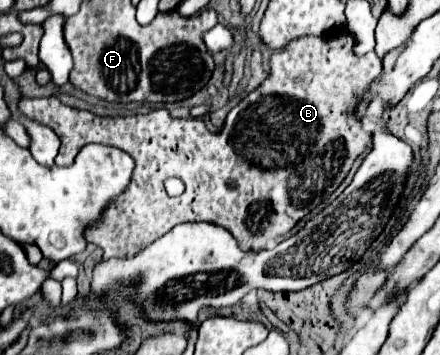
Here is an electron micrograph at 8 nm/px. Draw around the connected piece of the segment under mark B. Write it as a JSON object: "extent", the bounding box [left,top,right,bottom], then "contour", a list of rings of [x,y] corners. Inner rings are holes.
{"extent":[18,25,382,259],"contour":[[[340,25],[338,29],[334,29],[334,33],[328,33],[328,35],[322,35],[322,37],[298,37],[298,41],[290,41],[290,45],[286,45],[282,51],[274,53],[270,57],[270,75],[266,77],[266,81],[260,87],[256,87],[250,95],[246,95],[242,99],[242,103],[238,103],[228,113],[226,123],[224,123],[220,133],[210,133],[206,129],[206,125],[200,123],[200,119],[172,119],[166,109],[154,109],[154,111],[144,113],[144,115],[128,115],[128,117],[98,117],[98,115],[92,115],[88,111],[72,109],[72,107],[60,103],[60,99],[56,95],[44,97],[44,99],[30,99],[30,97],[24,99],[22,97],[20,103],[18,103],[18,109],[22,111],[24,117],[34,119],[34,121],[42,121],[42,125],[48,125],[60,137],[62,145],[60,145],[60,151],[56,155],[56,165],[72,165],[72,161],[78,155],[78,151],[84,145],[88,145],[88,143],[100,143],[100,145],[112,145],[112,147],[124,149],[134,159],[134,173],[130,177],[130,185],[126,187],[126,193],[122,193],[122,197],[116,197],[110,205],[106,205],[106,213],[96,221],[96,225],[90,225],[86,229],[86,241],[102,247],[106,259],[108,257],[132,257],[138,251],[142,251],[144,247],[148,247],[152,241],[156,241],[158,237],[166,235],[174,225],[186,223],[186,221],[208,221],[208,223],[220,225],[220,227],[224,227],[224,229],[228,229],[232,233],[232,237],[236,239],[236,243],[238,243],[238,247],[242,251],[260,251],[260,249],[264,249],[266,243],[284,237],[304,215],[308,215],[310,209],[314,209],[324,197],[328,197],[344,181],[344,177],[350,171],[350,167],[356,161],[356,157],[372,141],[372,137],[362,131],[360,121],[354,119],[354,107],[356,107],[356,95],[366,91],[370,87],[370,81],[374,81],[380,73],[382,73],[382,61],[378,61],[376,53],[356,55],[354,53],[354,35],[346,29],[346,25]],[[168,177],[178,177],[178,179],[184,181],[186,191],[180,197],[168,197],[166,195],[162,183]]]}

